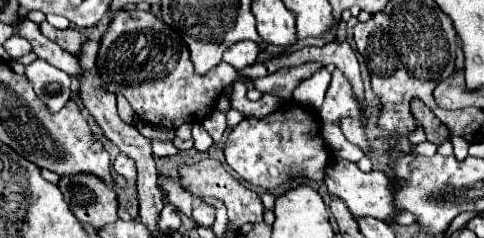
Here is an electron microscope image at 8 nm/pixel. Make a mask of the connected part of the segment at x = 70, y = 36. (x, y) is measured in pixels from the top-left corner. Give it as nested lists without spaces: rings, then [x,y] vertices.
[[[49,22],[39,24],[39,28],[41,28],[43,36],[47,36],[47,38],[49,38],[49,40],[53,40],[53,42],[57,42],[63,50],[67,50],[67,52],[69,52],[69,54],[73,54],[73,56],[79,56],[79,54],[81,54],[83,44],[87,42],[87,36],[85,36],[85,34],[81,34],[79,30],[73,30],[73,28],[57,30],[57,28],[53,28]]]

